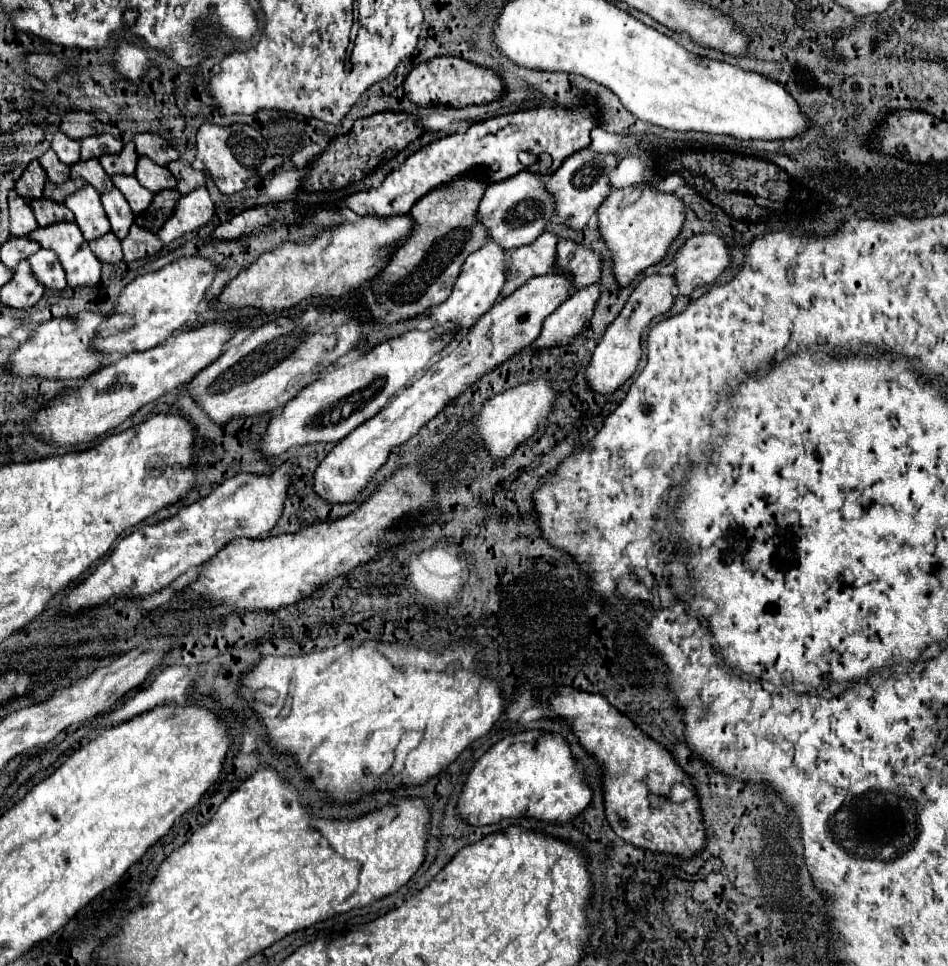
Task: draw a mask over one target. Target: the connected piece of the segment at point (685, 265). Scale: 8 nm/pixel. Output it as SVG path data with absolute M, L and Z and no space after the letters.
M698 234L678 248L672 264L676 266L676 286L686 296L698 286L712 284L730 264L730 254L722 238Z

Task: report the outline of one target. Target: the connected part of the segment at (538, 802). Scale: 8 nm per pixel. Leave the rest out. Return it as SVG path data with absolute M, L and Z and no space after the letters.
M528 730L500 740L476 760L458 796L456 814L470 826L488 826L504 818L520 818L520 816L536 818L550 824L566 824L574 820L578 814L582 814L590 804L590 800L592 792L590 788L586 788L586 782L582 780L582 772L570 754L568 742L556 734L542 734L540 730Z

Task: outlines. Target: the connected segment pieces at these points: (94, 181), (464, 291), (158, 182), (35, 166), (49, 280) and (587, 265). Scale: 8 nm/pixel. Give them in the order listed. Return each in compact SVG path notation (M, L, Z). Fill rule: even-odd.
M96 158L86 160L86 162L78 162L70 168L70 178L84 178L90 186L94 186L100 194L110 192L114 188L112 178L102 170L100 162Z
M488 240L480 250L472 252L464 266L462 266L462 272L458 274L456 282L454 282L454 288L452 288L452 294L446 302L434 306L428 316L434 324L444 324L444 322L452 322L454 324L454 336L458 338L462 332L470 330L470 326L474 326L474 322L478 322L478 318L490 310L490 306L498 300L500 296L500 290L506 282L506 266L504 266L504 260L506 260L506 252L492 240Z
M140 156L140 160L138 160L136 178L144 188L148 188L154 194L160 190L176 188L176 178L170 174L170 170L166 166L158 166L156 162L152 162L150 158L144 158L144 156Z
M34 160L34 162L30 162L30 166L24 170L22 178L16 182L16 192L22 194L26 200L40 198L46 180L48 180L48 178L46 178L46 172L42 170L40 162Z
M38 250L28 258L36 278L52 290L66 288L66 272L62 270L62 264L58 262L58 256L52 250Z
M560 240L556 246L556 270L566 270L574 278L572 286L582 288L600 280L600 256L572 240Z

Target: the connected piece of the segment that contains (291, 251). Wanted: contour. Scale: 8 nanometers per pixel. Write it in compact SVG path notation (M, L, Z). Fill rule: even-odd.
M360 216L356 222L344 222L332 230L324 230L308 244L284 242L230 280L216 304L222 310L256 308L262 314L272 314L274 310L288 310L310 298L340 298L380 274L388 262L390 246L408 238L412 228L414 222L410 216Z

